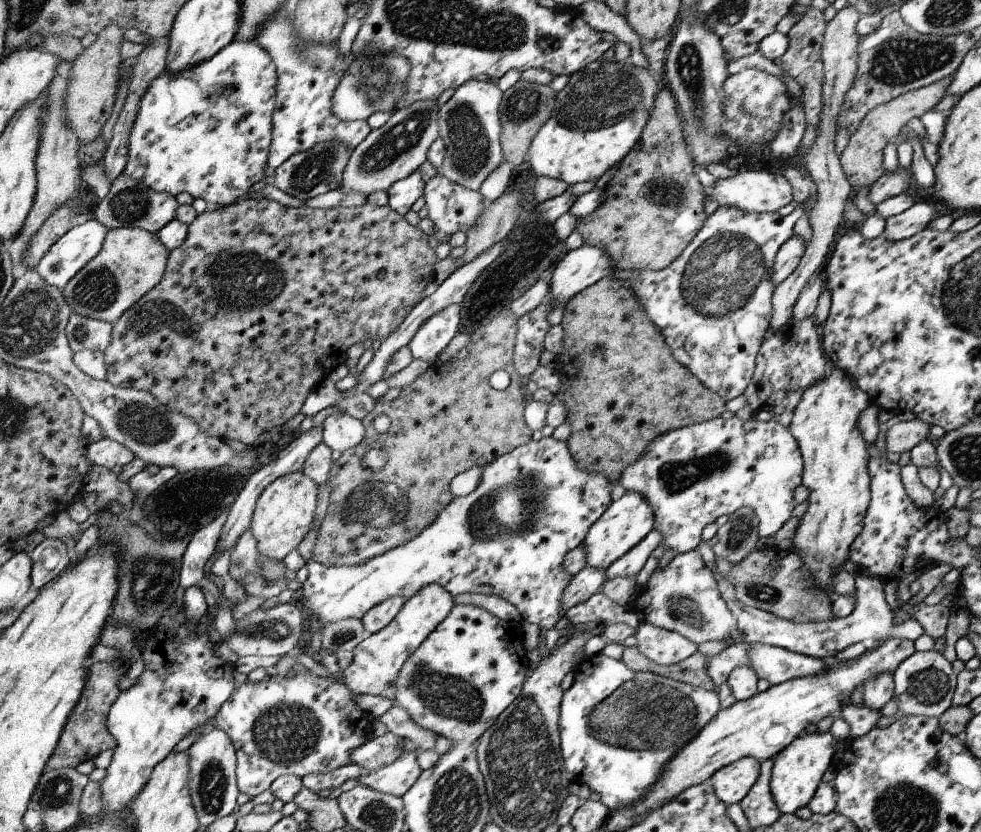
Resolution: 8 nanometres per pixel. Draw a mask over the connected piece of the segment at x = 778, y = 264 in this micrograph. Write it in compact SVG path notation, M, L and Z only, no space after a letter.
M792 235L779 249L775 256L773 271L770 276L772 284L777 287L783 280L786 280L798 264L805 251L802 238Z

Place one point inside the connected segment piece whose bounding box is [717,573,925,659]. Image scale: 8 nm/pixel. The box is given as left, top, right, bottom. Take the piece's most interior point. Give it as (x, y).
(871, 619)

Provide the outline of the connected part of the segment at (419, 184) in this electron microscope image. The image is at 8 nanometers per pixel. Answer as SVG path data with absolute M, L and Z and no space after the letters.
M418 168L390 186L387 190L388 206L398 214L406 214L412 208L412 204L423 196L424 185L421 170Z

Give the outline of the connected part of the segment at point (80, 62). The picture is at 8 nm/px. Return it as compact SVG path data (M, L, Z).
M110 23L104 30L97 34L96 41L83 50L83 53L72 63L73 70L69 74L69 90L67 91L67 102L65 111L69 125L75 130L80 143L94 140L104 126L106 118L112 112L112 104L116 100L116 88L119 88L118 68L120 68L120 46L122 46L122 29L118 23Z

